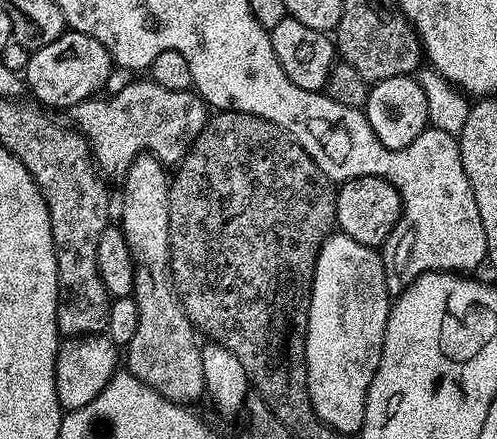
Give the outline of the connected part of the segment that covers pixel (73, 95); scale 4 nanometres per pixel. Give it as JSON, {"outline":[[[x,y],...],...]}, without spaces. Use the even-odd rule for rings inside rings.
{"outline":[[[67,29],[61,37],[57,37],[57,41],[30,52],[25,68],[25,87],[40,99],[38,102],[44,108],[70,109],[102,92],[99,90],[106,85],[111,71],[113,72],[111,54],[107,52],[105,45],[101,45],[101,41],[80,31]]]}

